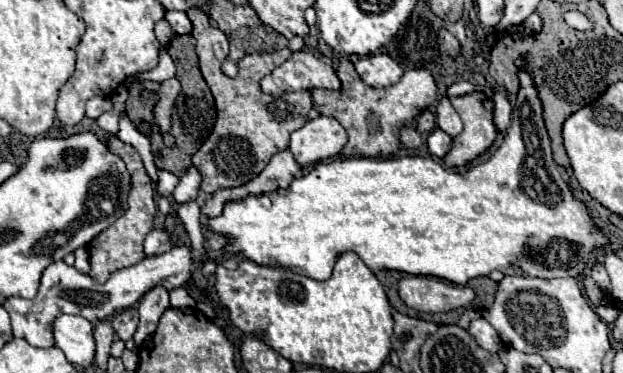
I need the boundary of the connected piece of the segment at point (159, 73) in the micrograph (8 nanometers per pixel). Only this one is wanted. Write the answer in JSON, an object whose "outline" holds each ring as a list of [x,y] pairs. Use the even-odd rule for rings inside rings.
{"outline":[[[166,46],[166,54],[162,52],[160,54],[160,62],[158,66],[152,70],[152,72],[144,72],[144,74],[138,74],[134,78],[128,78],[128,86],[132,84],[132,80],[156,80],[156,82],[164,82],[168,78],[172,78],[176,74],[176,66],[168,54],[168,46]]]}

